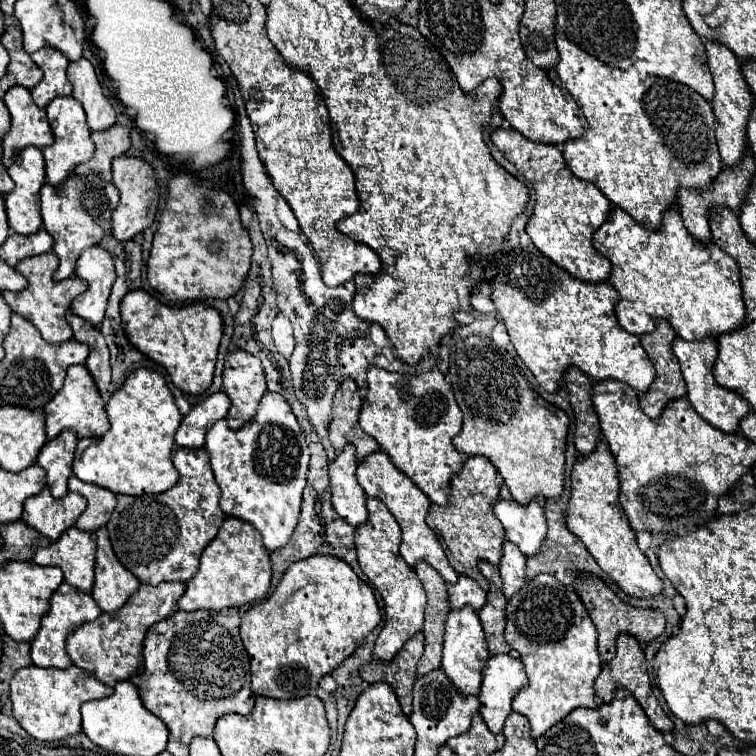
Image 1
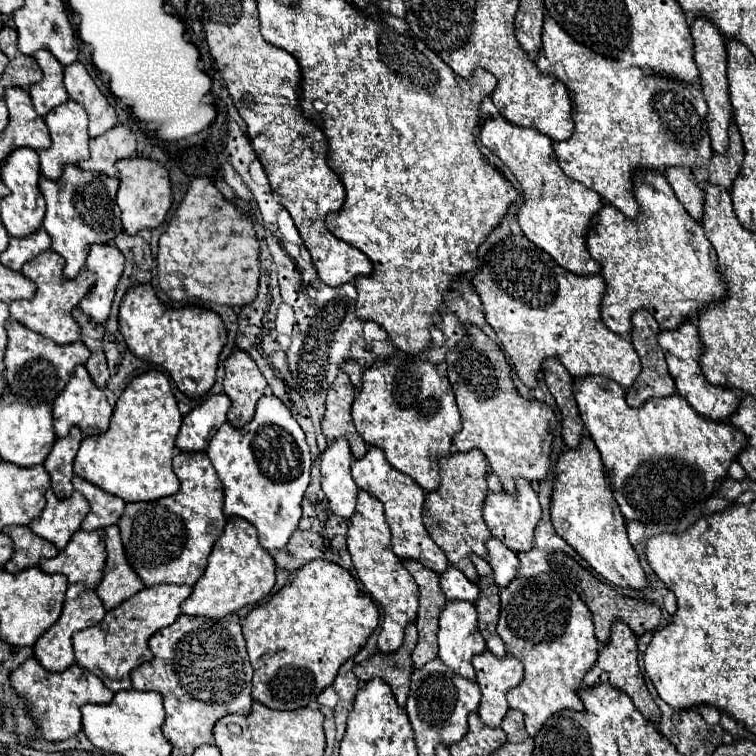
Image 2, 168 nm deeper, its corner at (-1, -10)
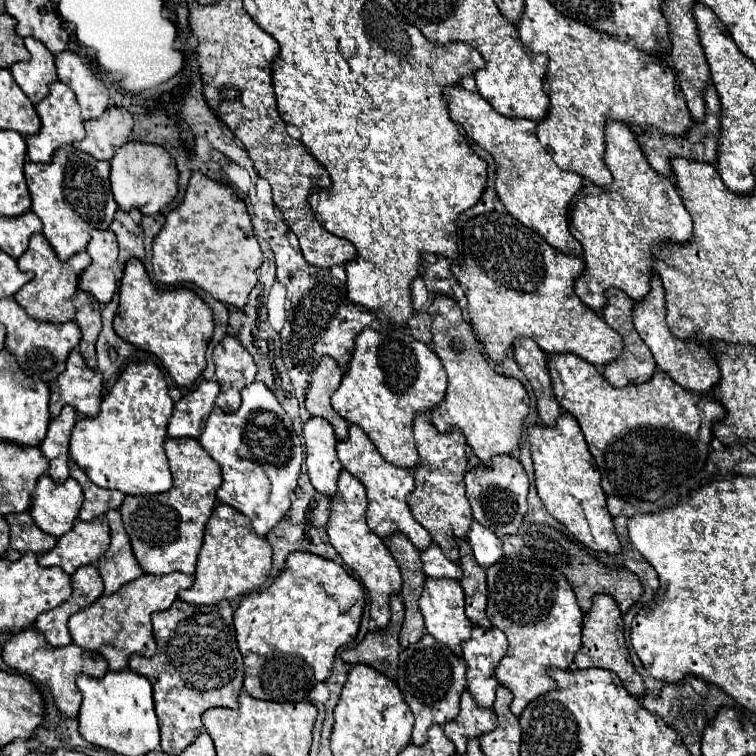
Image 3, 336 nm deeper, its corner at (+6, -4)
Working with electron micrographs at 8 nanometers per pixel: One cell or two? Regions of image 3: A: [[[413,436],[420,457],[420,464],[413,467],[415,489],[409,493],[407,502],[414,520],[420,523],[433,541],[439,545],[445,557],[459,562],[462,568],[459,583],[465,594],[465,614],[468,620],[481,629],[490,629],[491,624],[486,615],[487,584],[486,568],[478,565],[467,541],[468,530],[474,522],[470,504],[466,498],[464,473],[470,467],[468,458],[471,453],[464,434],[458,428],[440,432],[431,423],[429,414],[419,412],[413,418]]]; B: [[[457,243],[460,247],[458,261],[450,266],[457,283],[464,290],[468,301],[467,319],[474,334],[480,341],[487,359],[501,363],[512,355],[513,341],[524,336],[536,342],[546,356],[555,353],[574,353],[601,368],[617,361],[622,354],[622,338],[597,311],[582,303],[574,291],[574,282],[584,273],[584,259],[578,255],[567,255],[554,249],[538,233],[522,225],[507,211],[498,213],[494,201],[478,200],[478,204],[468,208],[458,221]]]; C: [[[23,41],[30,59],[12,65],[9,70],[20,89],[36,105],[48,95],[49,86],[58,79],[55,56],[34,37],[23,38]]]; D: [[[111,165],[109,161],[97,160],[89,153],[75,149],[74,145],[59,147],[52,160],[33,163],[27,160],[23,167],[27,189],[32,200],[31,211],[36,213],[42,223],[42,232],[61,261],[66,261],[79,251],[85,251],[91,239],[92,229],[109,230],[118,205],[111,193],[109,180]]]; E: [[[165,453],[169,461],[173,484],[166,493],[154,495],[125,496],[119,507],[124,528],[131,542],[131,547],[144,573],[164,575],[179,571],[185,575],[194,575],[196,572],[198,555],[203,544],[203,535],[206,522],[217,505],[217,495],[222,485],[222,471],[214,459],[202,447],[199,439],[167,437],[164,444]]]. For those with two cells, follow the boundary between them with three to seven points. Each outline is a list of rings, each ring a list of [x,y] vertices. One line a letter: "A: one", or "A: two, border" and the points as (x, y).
A: two, border (466, 540), (460, 538), (456, 542), (459, 561)
B: one
C: one
D: one
E: one

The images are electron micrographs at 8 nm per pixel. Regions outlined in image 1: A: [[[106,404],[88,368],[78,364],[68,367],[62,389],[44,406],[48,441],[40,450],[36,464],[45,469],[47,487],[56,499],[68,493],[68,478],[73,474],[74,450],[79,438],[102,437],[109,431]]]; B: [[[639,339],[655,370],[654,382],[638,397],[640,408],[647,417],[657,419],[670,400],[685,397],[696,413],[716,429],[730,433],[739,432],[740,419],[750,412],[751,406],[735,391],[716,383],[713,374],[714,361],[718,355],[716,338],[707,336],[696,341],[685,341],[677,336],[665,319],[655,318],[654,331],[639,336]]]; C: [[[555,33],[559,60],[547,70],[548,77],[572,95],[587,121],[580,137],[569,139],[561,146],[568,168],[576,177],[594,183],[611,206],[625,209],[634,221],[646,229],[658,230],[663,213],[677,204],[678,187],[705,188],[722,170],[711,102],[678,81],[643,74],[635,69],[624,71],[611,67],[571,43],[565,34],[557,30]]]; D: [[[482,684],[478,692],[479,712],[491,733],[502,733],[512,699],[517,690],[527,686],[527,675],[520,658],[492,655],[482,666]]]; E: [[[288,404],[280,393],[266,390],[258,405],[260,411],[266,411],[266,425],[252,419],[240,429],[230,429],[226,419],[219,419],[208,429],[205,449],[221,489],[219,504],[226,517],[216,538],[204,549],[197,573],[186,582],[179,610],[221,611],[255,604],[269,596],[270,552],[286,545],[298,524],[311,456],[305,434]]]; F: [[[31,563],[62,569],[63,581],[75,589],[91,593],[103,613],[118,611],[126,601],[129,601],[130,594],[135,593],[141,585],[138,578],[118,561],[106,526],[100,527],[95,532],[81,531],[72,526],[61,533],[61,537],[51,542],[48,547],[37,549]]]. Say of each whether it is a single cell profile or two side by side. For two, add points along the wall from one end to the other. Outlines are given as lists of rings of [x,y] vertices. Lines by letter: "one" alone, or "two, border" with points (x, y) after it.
A: two, border (79, 437), (73, 430), (66, 429), (48, 440)
B: two, border (677, 336), (671, 341), (671, 351), (679, 365), (687, 397)
C: one
D: one
E: two, border (226, 516), (235, 516), (249, 522), (259, 533), (263, 546), (269, 553)
F: two, border (95, 532), (96, 552), (91, 592)

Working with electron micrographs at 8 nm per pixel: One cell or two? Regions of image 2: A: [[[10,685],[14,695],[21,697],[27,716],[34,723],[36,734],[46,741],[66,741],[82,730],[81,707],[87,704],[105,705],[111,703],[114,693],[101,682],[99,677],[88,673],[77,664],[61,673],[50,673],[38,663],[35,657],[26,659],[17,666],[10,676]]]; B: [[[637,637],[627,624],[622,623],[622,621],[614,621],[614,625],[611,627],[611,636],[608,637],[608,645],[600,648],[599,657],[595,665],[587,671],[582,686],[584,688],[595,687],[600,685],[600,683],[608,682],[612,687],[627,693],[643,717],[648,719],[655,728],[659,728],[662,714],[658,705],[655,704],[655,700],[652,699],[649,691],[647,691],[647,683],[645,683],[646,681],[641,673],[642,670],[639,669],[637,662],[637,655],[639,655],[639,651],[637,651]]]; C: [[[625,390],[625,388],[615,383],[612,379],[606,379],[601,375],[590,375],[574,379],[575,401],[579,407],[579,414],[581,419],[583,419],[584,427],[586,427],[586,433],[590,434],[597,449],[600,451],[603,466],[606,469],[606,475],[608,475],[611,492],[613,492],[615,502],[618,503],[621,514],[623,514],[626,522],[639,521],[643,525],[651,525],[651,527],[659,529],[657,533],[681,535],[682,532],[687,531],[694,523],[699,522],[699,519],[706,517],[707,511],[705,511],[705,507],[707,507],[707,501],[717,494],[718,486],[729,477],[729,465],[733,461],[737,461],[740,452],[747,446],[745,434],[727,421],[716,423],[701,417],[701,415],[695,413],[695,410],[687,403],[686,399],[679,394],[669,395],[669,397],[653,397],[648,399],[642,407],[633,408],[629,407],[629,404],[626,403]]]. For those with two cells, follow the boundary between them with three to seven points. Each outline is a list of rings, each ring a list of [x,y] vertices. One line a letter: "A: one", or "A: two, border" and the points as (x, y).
A: one
B: one
C: one

